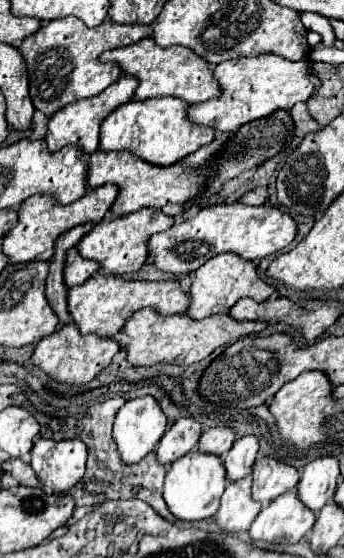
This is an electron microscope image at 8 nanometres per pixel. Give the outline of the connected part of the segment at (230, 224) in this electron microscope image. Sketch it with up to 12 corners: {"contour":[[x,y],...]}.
{"contour":[[242,202],[154,234],[148,260],[192,274],[216,254],[250,262],[296,236],[290,214]]}

